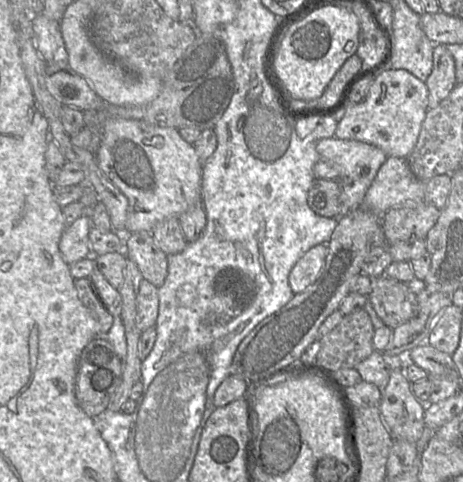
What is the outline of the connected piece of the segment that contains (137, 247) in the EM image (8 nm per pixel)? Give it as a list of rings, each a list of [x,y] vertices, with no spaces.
[[[137,231],[126,234],[121,253],[135,262],[143,279],[157,288],[164,284],[168,273],[167,255],[156,246],[151,233]]]

